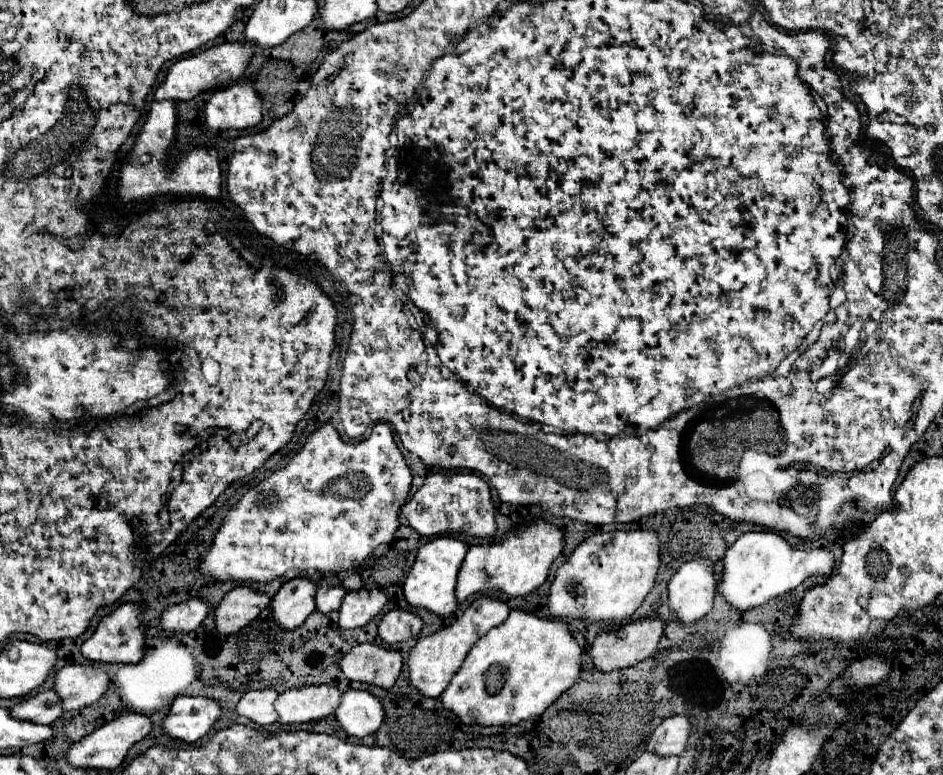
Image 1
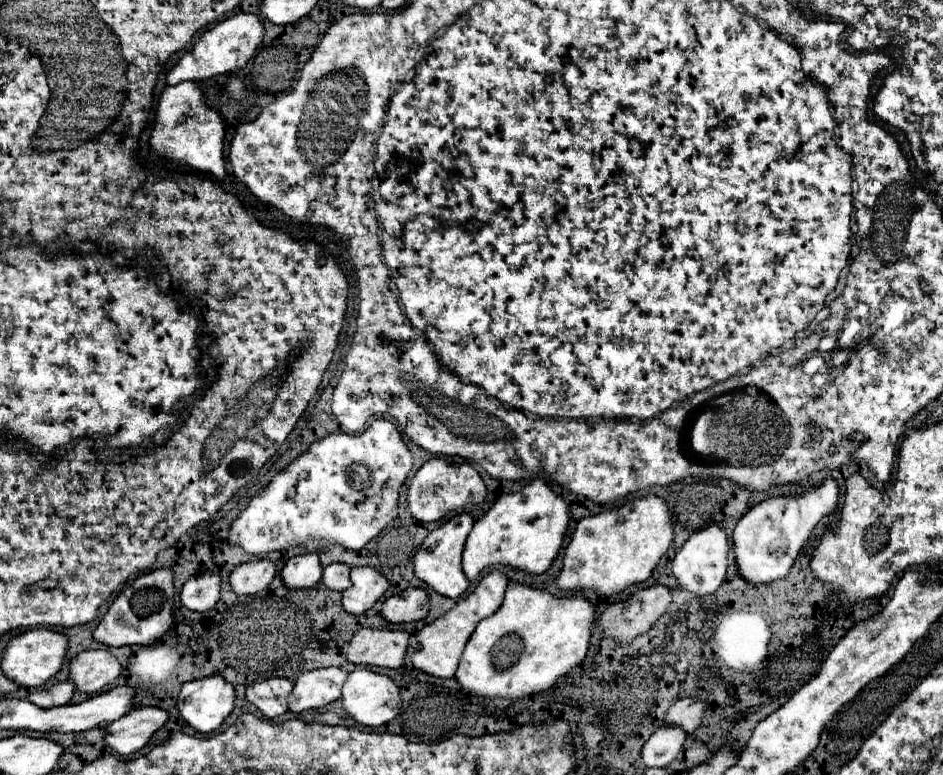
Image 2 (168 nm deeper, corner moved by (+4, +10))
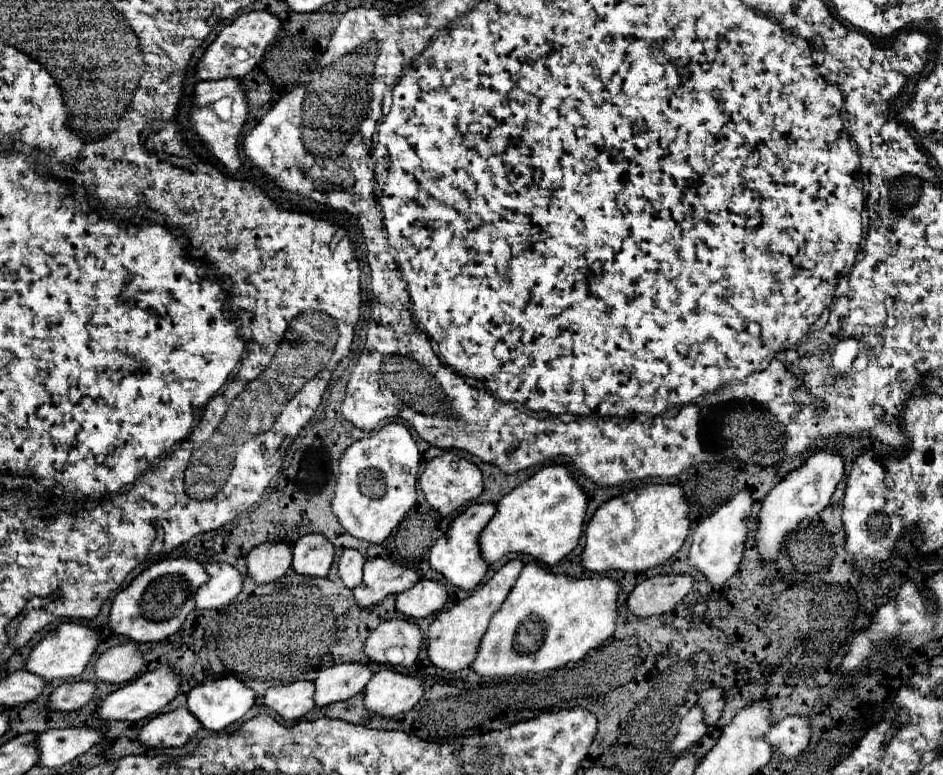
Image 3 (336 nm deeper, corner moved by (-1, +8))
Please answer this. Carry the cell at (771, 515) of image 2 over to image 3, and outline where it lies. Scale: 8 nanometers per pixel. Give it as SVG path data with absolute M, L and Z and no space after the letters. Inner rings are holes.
M814 452L804 466L790 472L780 484L774 486L774 490L764 498L758 524L754 530L756 536L756 548L762 554L764 562L776 562L780 556L784 542L790 532L794 532L802 520L818 516L828 504L830 498L838 486L838 482L844 476L844 460L836 452Z

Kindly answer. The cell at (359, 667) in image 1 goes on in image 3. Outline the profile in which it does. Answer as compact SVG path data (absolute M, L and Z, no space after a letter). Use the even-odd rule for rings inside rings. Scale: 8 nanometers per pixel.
M386 620L366 640L364 654L376 664L412 666L420 654L422 630L408 620Z

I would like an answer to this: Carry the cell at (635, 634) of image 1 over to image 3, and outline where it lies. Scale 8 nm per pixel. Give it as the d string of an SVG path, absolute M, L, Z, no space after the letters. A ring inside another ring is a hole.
M662 574L640 582L626 600L628 612L636 618L650 618L670 612L692 588L692 578L682 574Z

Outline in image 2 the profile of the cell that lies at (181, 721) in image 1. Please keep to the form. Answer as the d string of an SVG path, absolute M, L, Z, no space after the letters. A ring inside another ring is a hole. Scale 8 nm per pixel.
M223 676L185 682L179 692L179 712L199 732L217 730L235 706L235 688Z

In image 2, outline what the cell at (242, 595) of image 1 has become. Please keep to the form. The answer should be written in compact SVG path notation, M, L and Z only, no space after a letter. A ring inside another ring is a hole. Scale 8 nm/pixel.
M255 560L255 562L245 562L239 564L231 576L231 588L237 594L257 594L261 590L265 590L273 578L275 578L275 564L271 560Z

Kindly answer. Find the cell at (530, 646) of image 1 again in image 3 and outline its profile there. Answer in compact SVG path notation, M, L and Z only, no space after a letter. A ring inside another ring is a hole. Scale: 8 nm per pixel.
M526 564L512 586L502 608L492 616L490 626L480 642L478 654L470 668L486 678L504 678L504 676L526 676L540 674L544 670L556 670L568 662L582 660L592 648L600 646L606 638L612 636L616 628L616 598L618 584L606 576L584 576L570 578L564 574L546 572L540 564Z

